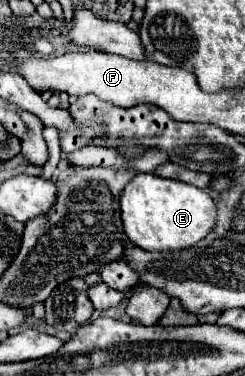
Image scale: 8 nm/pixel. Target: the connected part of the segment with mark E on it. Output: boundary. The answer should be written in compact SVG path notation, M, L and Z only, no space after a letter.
M137 174L123 190L121 220L127 238L143 250L185 250L203 240L215 226L213 198L191 184L167 180L157 174Z

